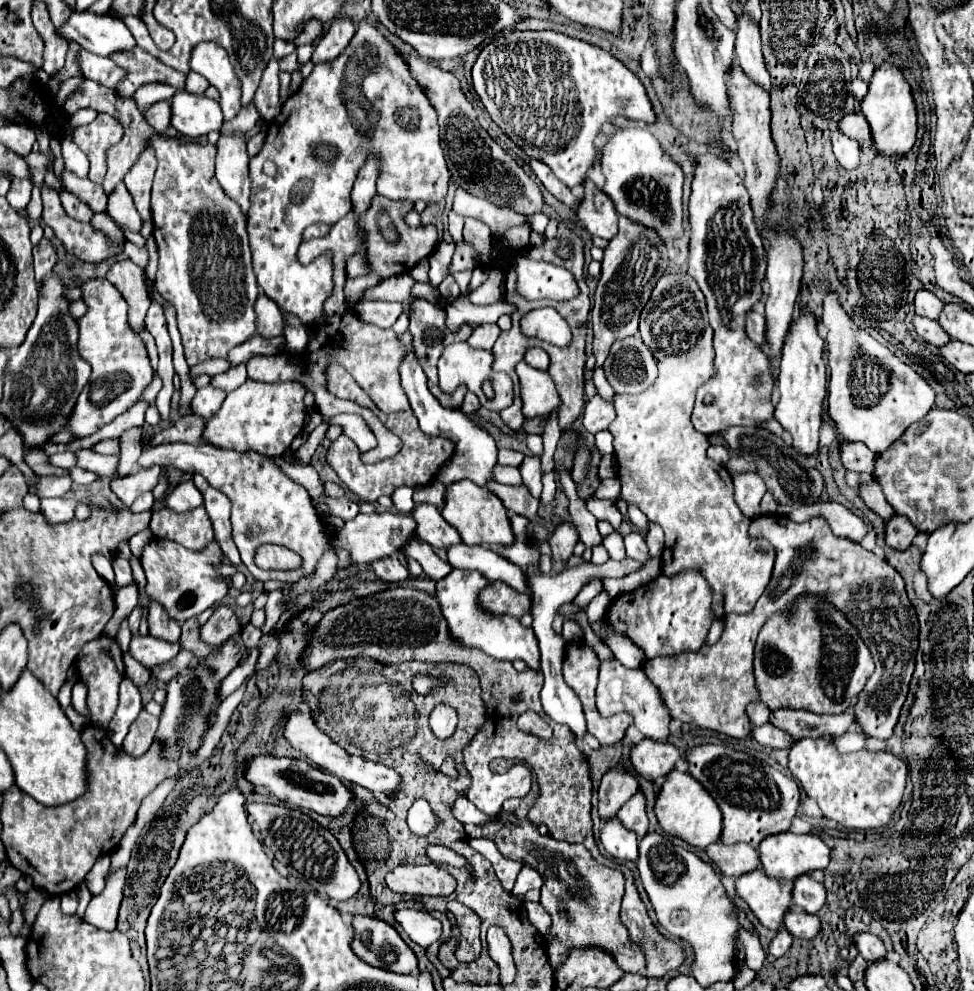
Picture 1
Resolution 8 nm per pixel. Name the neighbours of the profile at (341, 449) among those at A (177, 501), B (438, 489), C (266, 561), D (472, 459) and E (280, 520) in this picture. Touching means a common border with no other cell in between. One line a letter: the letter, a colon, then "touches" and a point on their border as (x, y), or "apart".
A: apart
B: touches (426, 484)
C: apart
D: touches (434, 436)
E: apart

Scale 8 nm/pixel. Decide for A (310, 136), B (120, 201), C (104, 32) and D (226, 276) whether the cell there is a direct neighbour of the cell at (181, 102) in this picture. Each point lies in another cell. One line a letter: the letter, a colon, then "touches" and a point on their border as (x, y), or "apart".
A: apart
B: apart
C: apart
D: touches (190, 139)

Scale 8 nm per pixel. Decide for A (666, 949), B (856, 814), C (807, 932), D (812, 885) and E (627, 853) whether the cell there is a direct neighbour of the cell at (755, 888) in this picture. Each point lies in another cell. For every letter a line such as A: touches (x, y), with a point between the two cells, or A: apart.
A: apart
B: apart
C: touches (785, 915)
D: touches (791, 893)
E: apart

